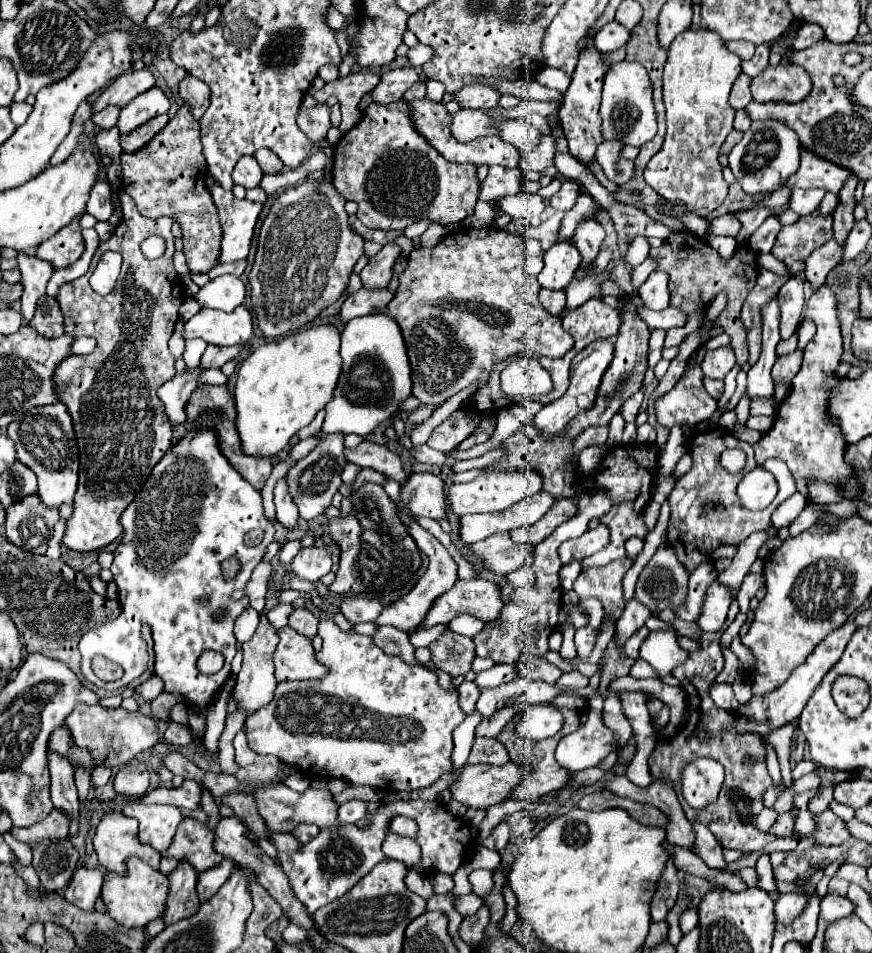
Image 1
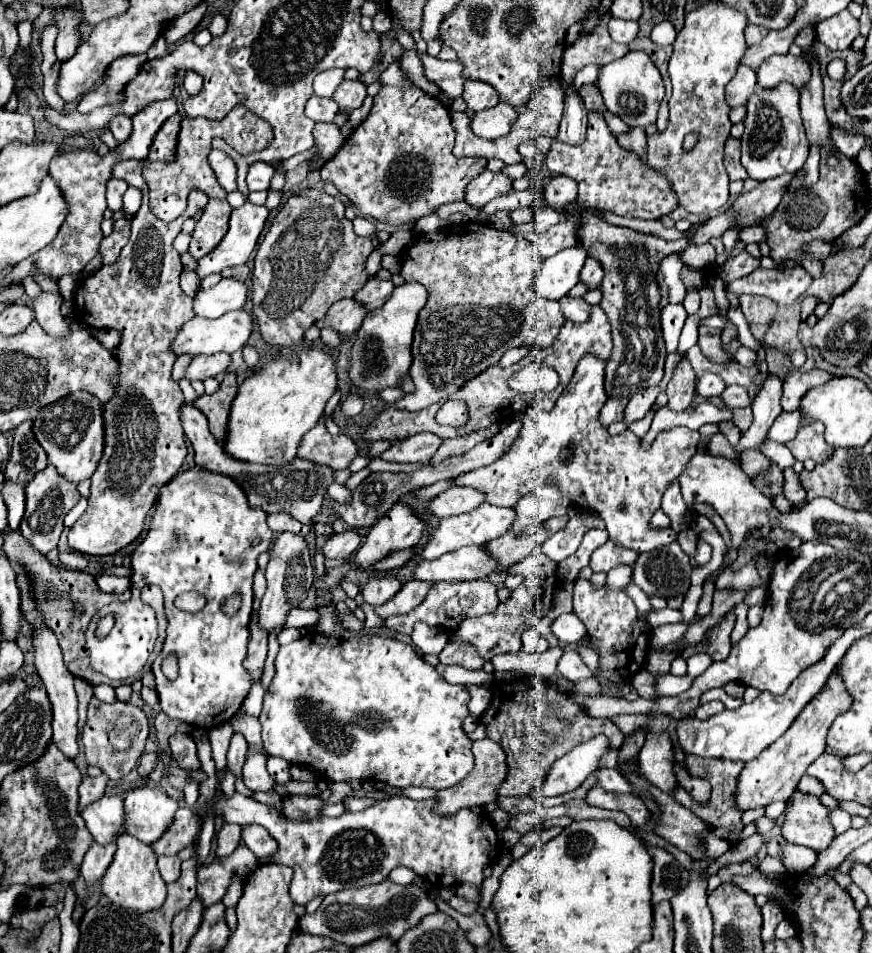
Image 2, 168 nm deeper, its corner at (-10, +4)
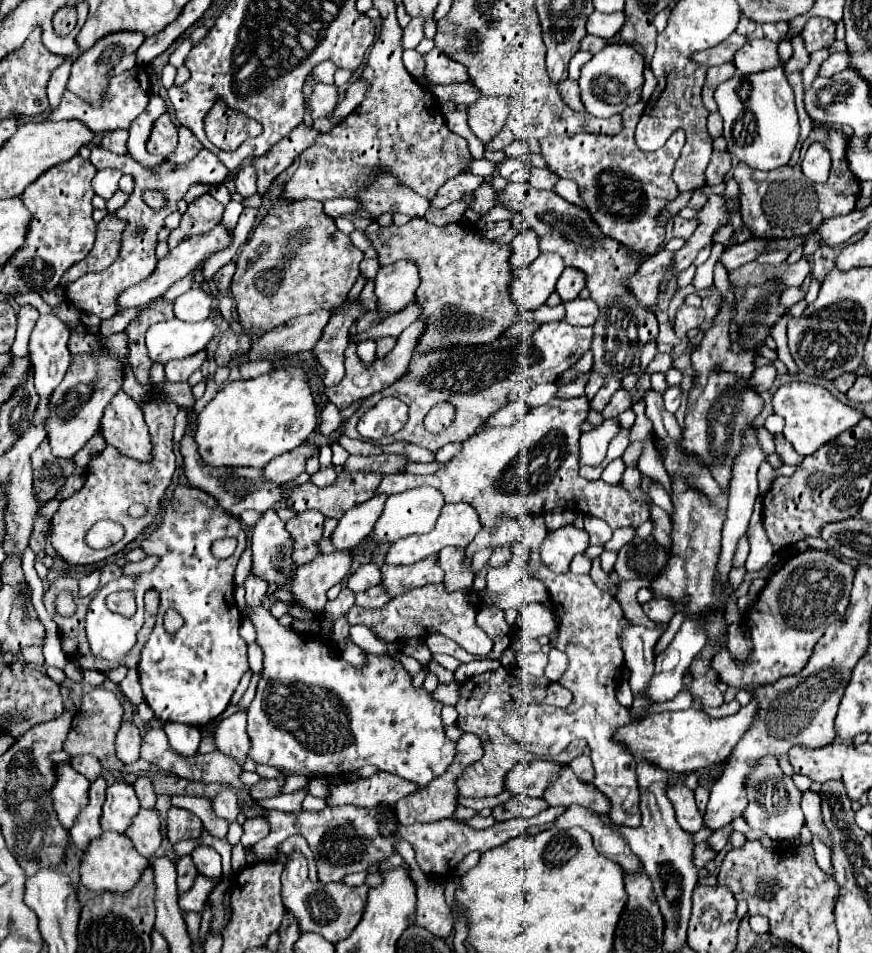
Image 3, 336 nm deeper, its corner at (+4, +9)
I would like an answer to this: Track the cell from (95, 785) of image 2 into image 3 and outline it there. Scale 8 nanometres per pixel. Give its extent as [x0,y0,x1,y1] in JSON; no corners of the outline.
[71,756,101,782]

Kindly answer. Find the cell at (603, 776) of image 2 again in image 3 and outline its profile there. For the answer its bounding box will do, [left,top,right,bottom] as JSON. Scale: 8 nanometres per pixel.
[569,756,593,782]

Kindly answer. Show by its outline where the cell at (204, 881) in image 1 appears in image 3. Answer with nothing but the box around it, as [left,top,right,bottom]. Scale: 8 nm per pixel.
[177,856,197,894]

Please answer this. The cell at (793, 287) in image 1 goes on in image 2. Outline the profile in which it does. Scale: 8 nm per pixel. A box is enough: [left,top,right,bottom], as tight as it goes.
[727,269,811,307]

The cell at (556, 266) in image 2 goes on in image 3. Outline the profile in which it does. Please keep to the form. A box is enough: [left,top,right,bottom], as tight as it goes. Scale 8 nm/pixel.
[513,254,565,310]

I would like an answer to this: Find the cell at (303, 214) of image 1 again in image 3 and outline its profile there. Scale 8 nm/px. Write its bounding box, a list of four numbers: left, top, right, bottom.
[231,198,361,340]

